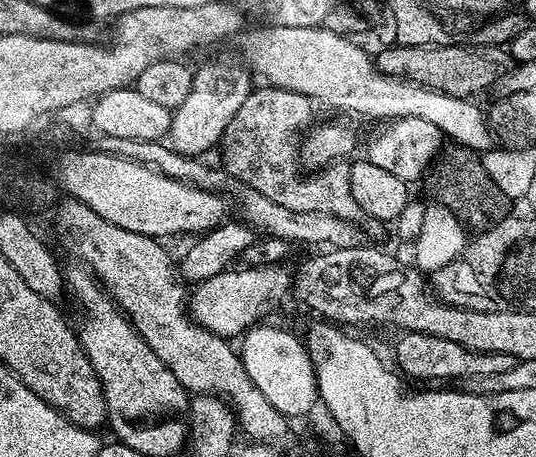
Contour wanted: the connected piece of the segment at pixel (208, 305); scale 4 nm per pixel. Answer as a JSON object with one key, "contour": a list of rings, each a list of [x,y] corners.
{"contour":[[[272,265],[261,267],[228,268],[217,276],[209,276],[194,287],[189,294],[189,313],[198,326],[204,326],[209,332],[228,340],[238,339],[247,333],[252,326],[262,323],[266,314],[271,314],[283,302],[283,297],[290,295],[293,290],[293,274],[287,271],[286,265]]]}

